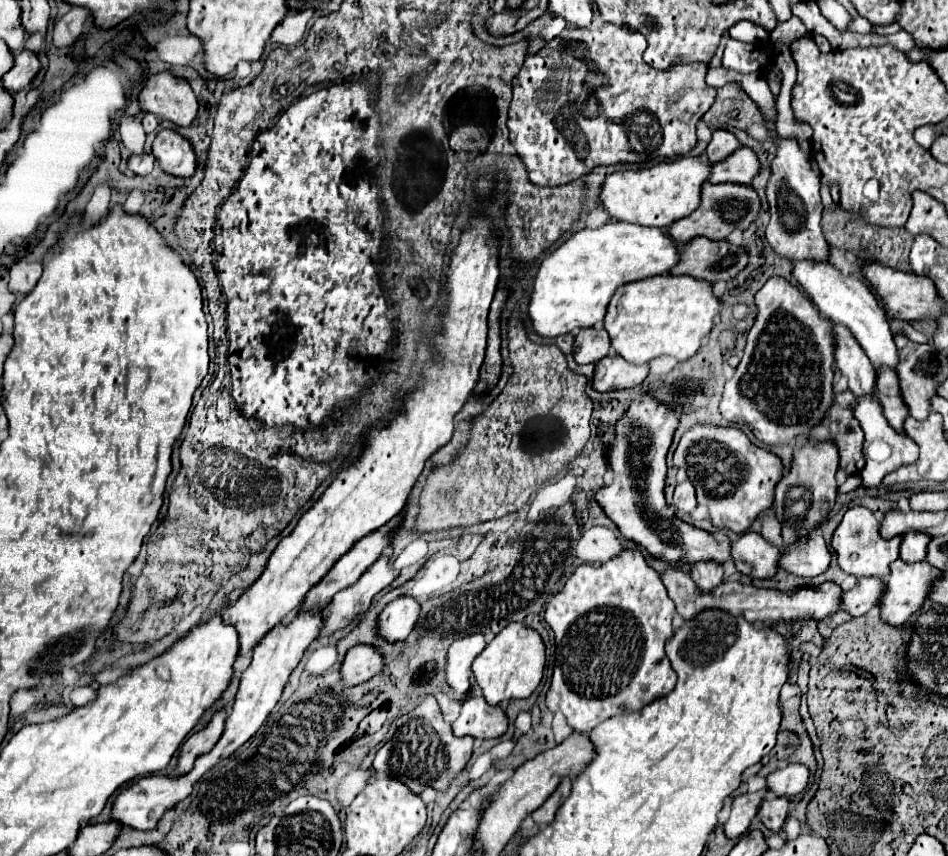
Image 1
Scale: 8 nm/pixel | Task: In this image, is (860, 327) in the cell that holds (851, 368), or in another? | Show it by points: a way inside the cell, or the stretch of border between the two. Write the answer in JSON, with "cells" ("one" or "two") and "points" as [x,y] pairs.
{"cells":"two","points":[[833,323],[843,324],[846,328],[850,329],[850,332],[858,340],[870,362],[877,369]]}

